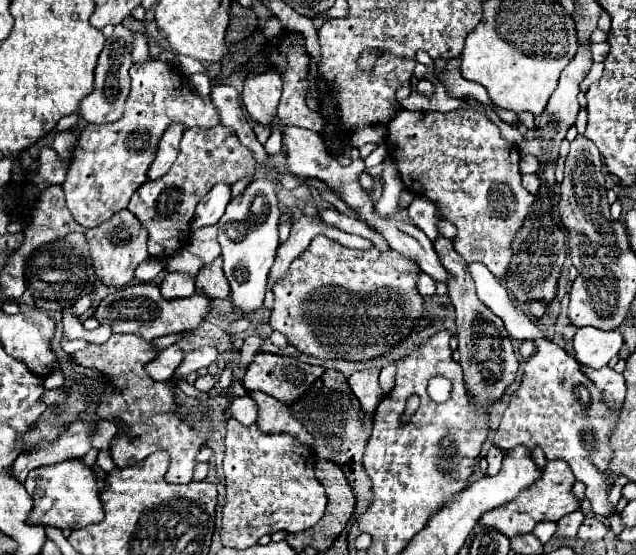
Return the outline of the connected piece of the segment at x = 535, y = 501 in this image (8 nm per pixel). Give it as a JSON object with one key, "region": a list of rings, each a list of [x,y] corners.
{"region":[[[548,461],[542,479],[536,483],[536,487],[528,489],[526,493],[522,493],[518,499],[510,501],[508,505],[502,505],[490,513],[486,513],[478,523],[482,527],[492,527],[498,529],[502,535],[506,535],[508,539],[514,539],[518,535],[526,535],[534,529],[536,523],[540,521],[560,521],[564,515],[576,511],[580,505],[572,495],[572,485],[574,485],[574,473],[572,469],[566,465],[566,461]]]}

